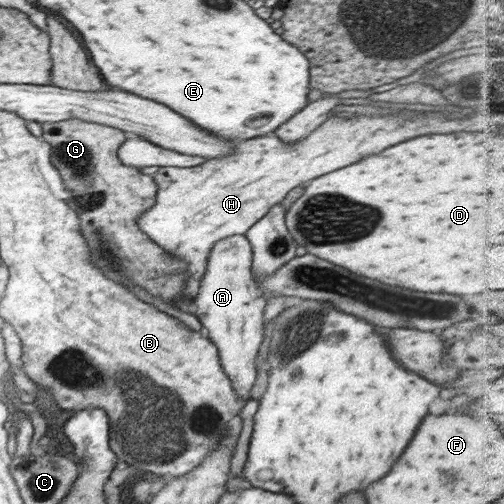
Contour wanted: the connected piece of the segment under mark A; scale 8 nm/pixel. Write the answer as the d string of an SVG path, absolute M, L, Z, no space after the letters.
M234 235L229 236L228 238L224 238L219 240L210 251L208 260L207 260L207 267L204 276L202 277L200 288L198 291L198 296L192 300L195 304L195 308L193 309L192 313L198 317L198 320L201 322L203 326L203 330L205 335L209 337L209 339L217 346L219 357L220 357L220 364L222 365L222 372L228 376L230 382L232 382L232 388L234 388L234 392L236 392L236 398L238 400L242 400L242 402L247 403L251 399L251 392L254 388L256 377L257 377L257 356L258 356L258 348L260 348L260 344L262 344L263 336L265 328L263 327L264 324L264 308L266 308L266 296L264 291L259 287L257 281L254 279L253 270L251 269L253 263L253 250L249 240L247 239L246 235Z

